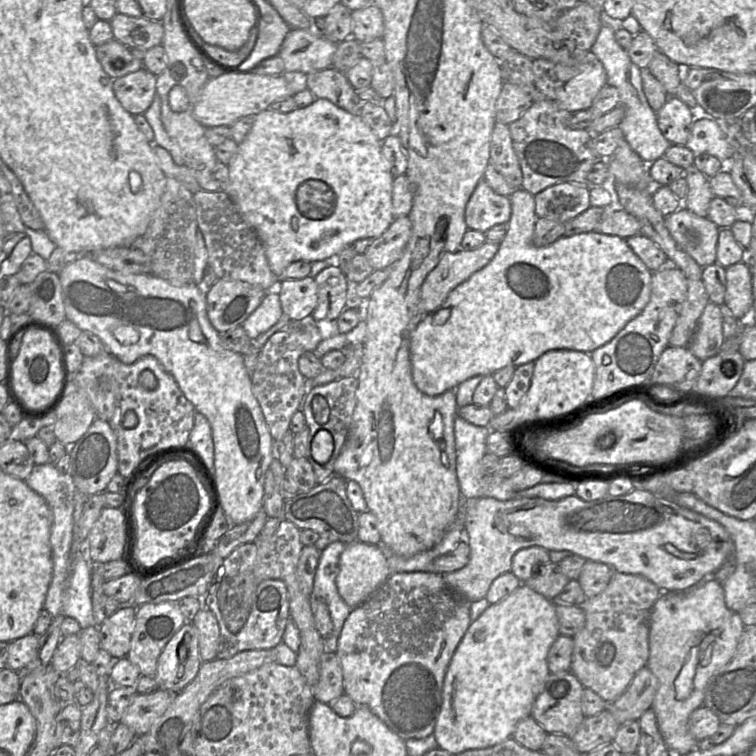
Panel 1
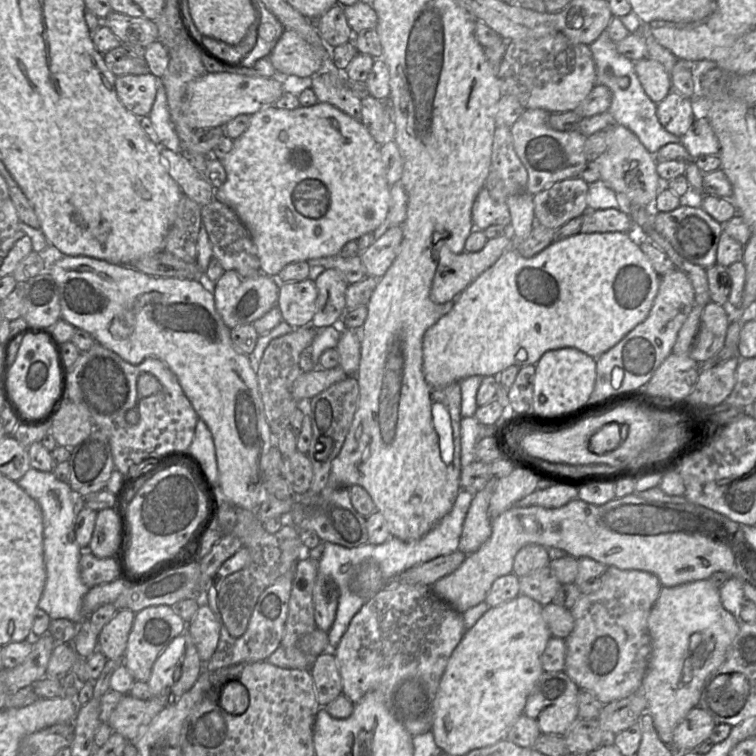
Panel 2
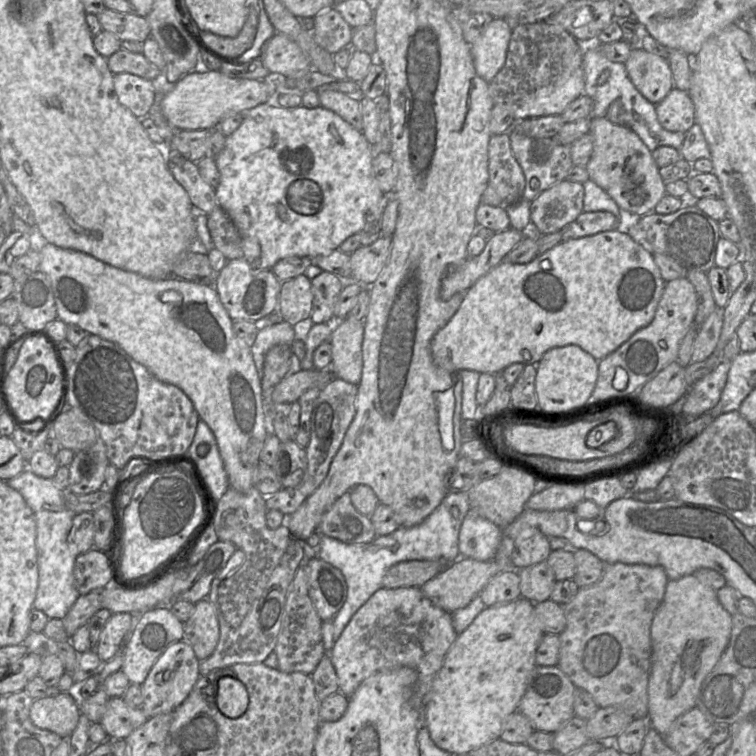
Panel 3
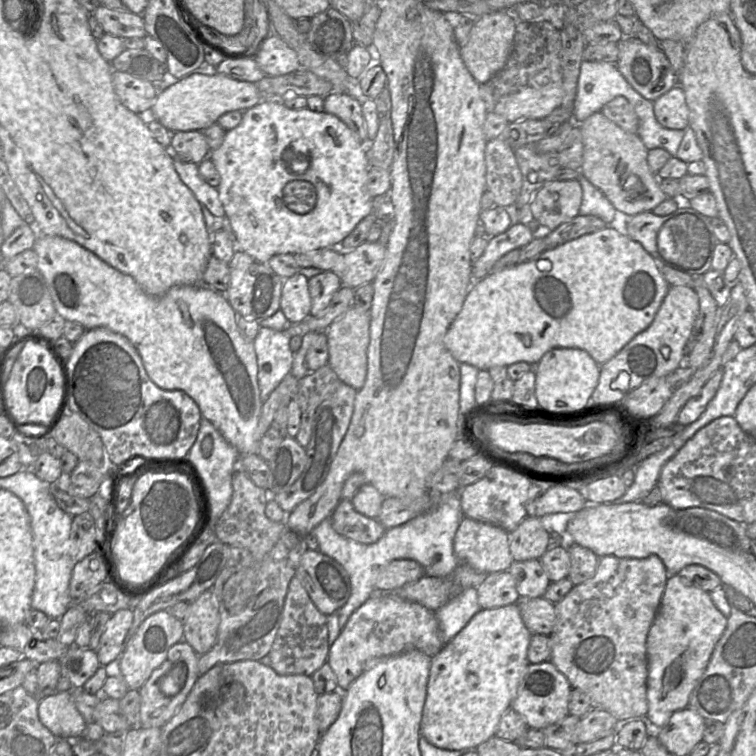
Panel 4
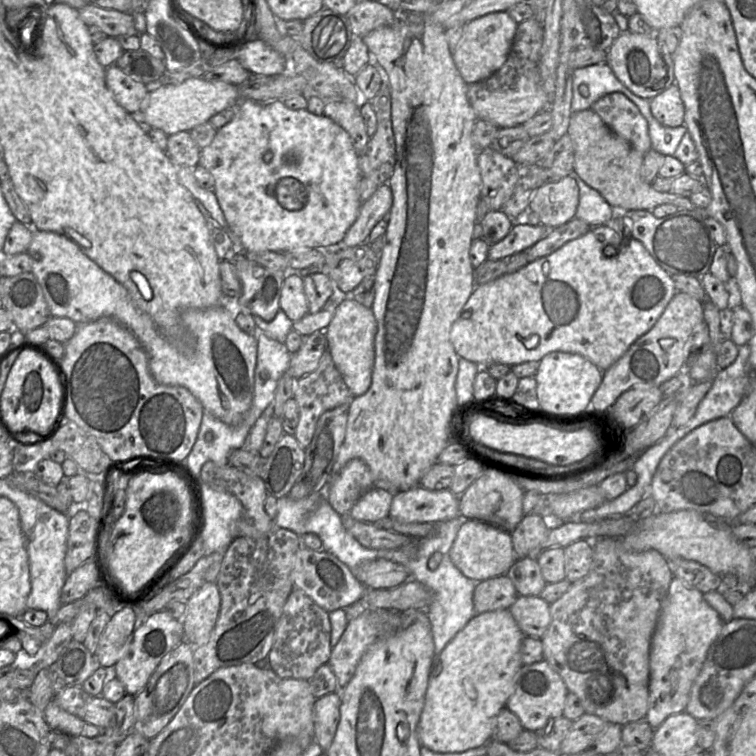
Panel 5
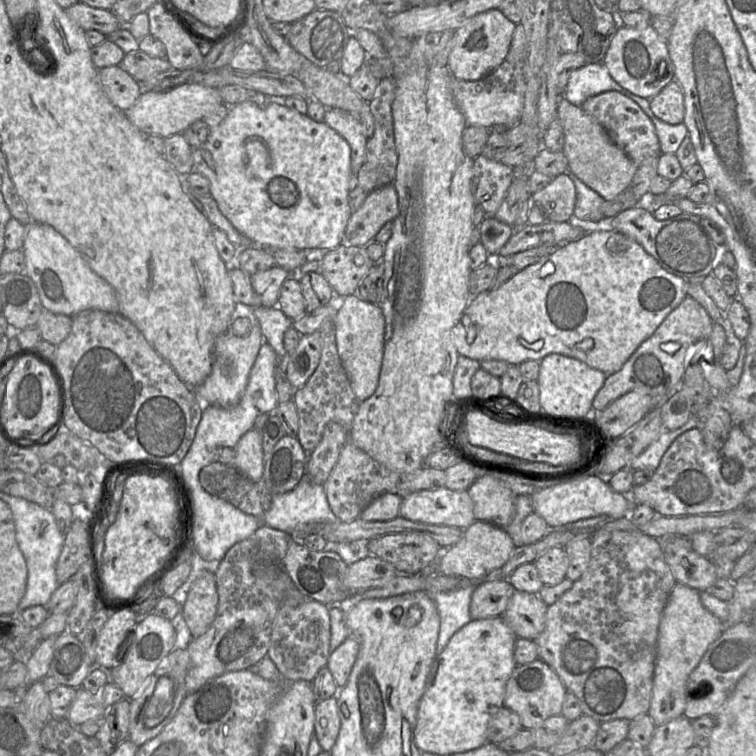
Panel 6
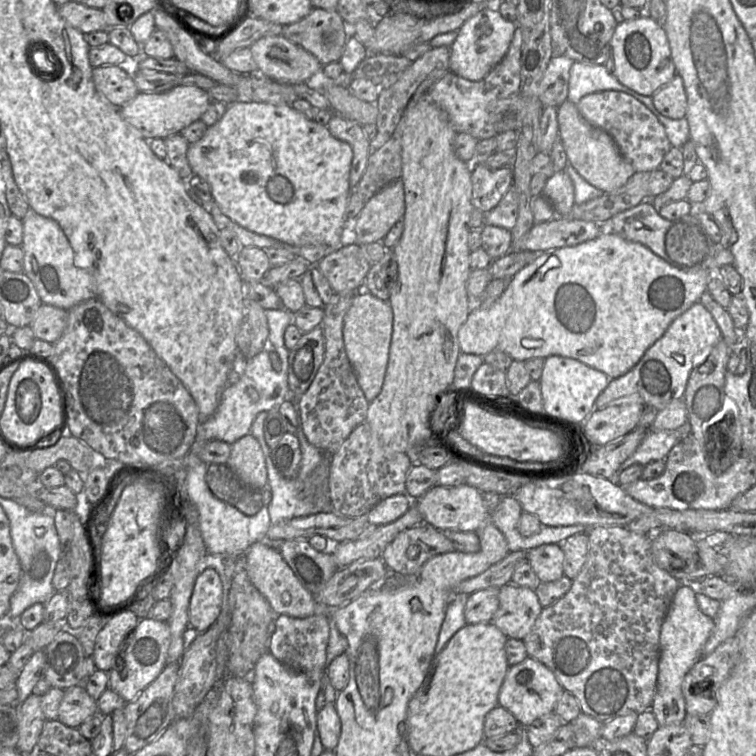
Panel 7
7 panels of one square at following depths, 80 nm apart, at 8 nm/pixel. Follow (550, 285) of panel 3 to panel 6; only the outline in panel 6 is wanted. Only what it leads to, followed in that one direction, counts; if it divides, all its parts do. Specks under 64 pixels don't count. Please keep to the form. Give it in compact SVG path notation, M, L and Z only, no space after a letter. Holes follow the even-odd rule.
M602 225L589 231L589 233L584 233L579 239L559 247L554 253L535 264L517 272L499 288L490 289L473 296L460 321L452 329L453 342L459 355L479 362L484 360L502 360L510 365L520 365L525 361L540 362L549 354L561 354L578 359L608 376L619 371L636 349L653 335L667 315L688 296L687 286L688 281L664 270L657 260L648 254L635 240L618 231L614 231L606 225ZM615 243L620 245L619 250L622 250L616 255L611 252L613 250L611 246Z

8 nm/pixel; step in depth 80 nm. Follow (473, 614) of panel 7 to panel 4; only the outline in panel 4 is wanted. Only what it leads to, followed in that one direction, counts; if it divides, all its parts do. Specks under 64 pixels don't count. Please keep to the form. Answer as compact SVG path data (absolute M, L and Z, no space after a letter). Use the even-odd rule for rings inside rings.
M508 570L484 576L477 593L482 609L499 608L520 601L515 579Z

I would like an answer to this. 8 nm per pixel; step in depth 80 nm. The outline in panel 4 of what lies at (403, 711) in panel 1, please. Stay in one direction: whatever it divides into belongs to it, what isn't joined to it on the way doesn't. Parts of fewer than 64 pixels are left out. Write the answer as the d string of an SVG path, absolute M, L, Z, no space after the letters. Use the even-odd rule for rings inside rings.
M375 591L373 595L351 615L345 627L341 630L341 633L336 639L336 641L329 647L327 662L337 677L337 686L338 686L337 690L346 691L348 687L352 684L352 682L356 680L372 662L378 659L388 658L391 656L404 653L406 651L410 651L410 650L419 650L425 653L426 655L428 655L429 657L434 658L436 655L439 654L439 652L444 647L439 623L438 623L435 612L425 608L424 606L416 602L403 600L397 597L396 595L388 594L388 593L381 593L381 592L391 592L391 591Z

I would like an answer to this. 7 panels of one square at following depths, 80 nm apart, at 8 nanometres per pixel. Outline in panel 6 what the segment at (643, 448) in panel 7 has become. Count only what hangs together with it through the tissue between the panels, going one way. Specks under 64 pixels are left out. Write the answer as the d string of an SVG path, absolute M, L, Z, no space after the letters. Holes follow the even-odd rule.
M690 416L689 420L676 430L664 430L660 436L652 442L640 455L638 455L629 465L634 470L649 469L655 471L660 461L674 442L680 435L693 428L699 427L699 420L695 416Z

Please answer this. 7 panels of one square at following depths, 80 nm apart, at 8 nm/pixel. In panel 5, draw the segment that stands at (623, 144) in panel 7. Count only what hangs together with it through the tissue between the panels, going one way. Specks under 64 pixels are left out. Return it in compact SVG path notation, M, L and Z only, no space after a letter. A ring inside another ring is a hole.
M614 92L597 100L591 110L619 137L645 155L651 150L648 123L638 107L624 94Z

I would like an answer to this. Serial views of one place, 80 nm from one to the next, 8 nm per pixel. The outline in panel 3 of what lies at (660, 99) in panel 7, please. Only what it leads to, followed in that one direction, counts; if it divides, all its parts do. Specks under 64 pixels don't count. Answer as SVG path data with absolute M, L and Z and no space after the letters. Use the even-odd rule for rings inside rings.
M674 87L656 105L656 115L667 131L686 133L695 123L695 107L689 92Z

